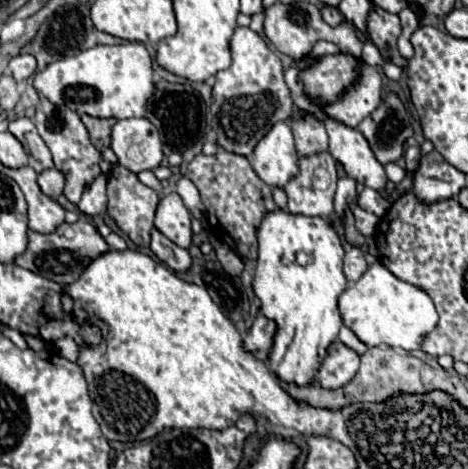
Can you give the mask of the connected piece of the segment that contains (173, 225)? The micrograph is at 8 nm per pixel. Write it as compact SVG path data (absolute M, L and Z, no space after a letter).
M171 192L161 198L155 216L155 228L177 246L181 248L191 246L191 236L193 236L191 218L179 194Z

